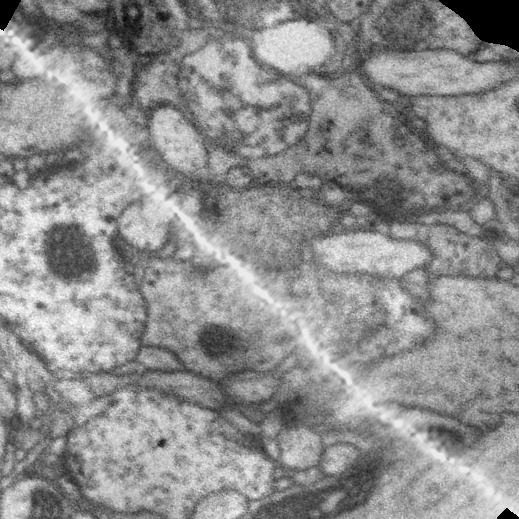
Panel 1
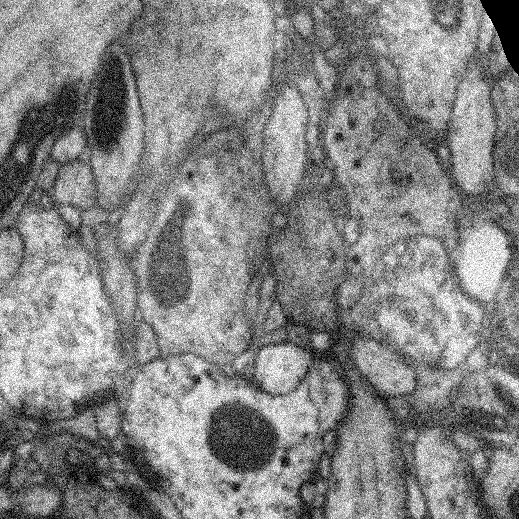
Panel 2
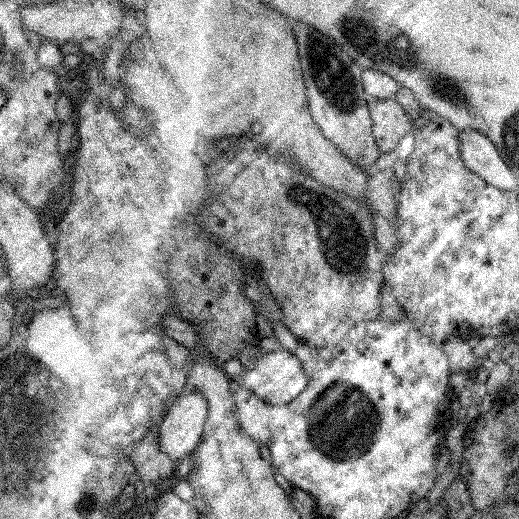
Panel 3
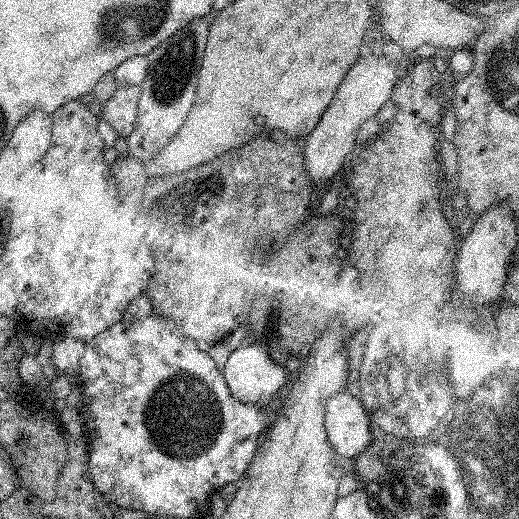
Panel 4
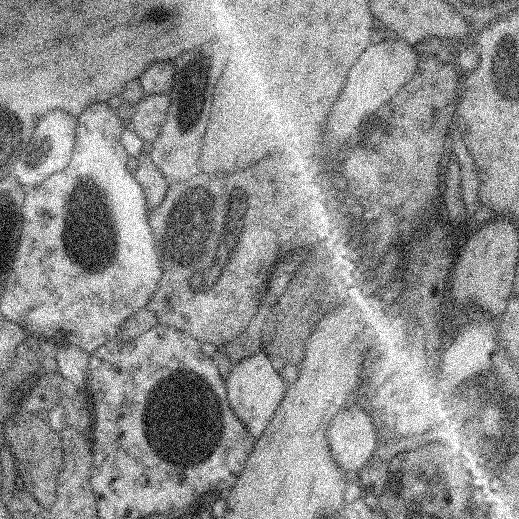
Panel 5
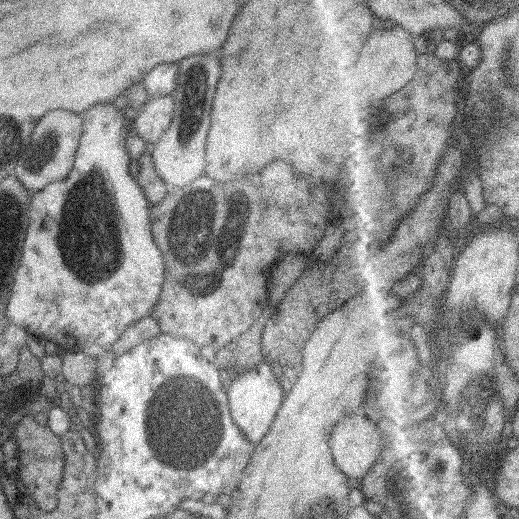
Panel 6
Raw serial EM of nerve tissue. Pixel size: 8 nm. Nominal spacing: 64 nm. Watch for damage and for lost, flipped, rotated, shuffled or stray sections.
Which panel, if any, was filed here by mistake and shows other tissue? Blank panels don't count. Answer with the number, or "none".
none

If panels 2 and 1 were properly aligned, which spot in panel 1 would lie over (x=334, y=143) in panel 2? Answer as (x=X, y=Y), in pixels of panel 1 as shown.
(x=392, y=206)

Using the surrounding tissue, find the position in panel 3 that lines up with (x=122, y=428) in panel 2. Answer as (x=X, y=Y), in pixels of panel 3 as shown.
(x=450, y=365)

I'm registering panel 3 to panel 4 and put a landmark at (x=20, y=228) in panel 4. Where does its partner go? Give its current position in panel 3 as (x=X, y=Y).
(x=505, y=236)

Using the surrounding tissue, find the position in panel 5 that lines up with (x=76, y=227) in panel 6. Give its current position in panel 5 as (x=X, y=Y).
(x=78, y=223)

